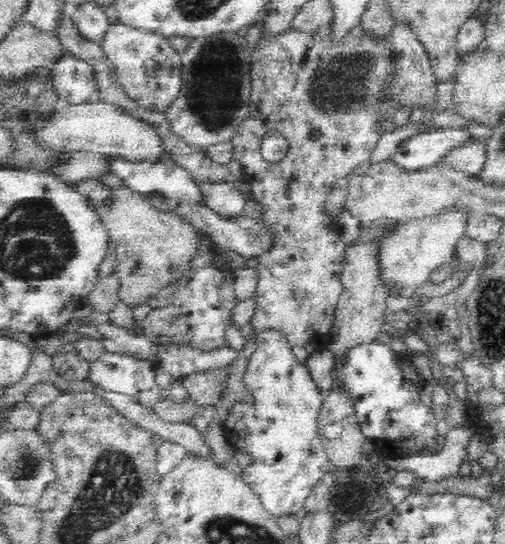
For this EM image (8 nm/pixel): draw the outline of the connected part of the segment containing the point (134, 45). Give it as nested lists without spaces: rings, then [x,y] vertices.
[[[118,21],[106,28],[100,43],[117,68],[118,80],[125,86],[128,96],[154,111],[166,112],[182,88],[181,55],[170,45],[167,37]]]

